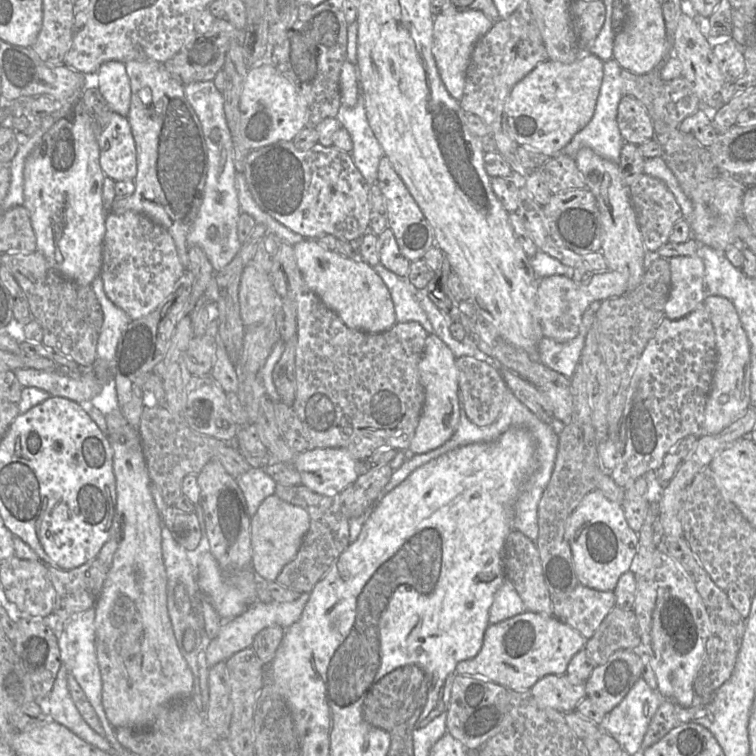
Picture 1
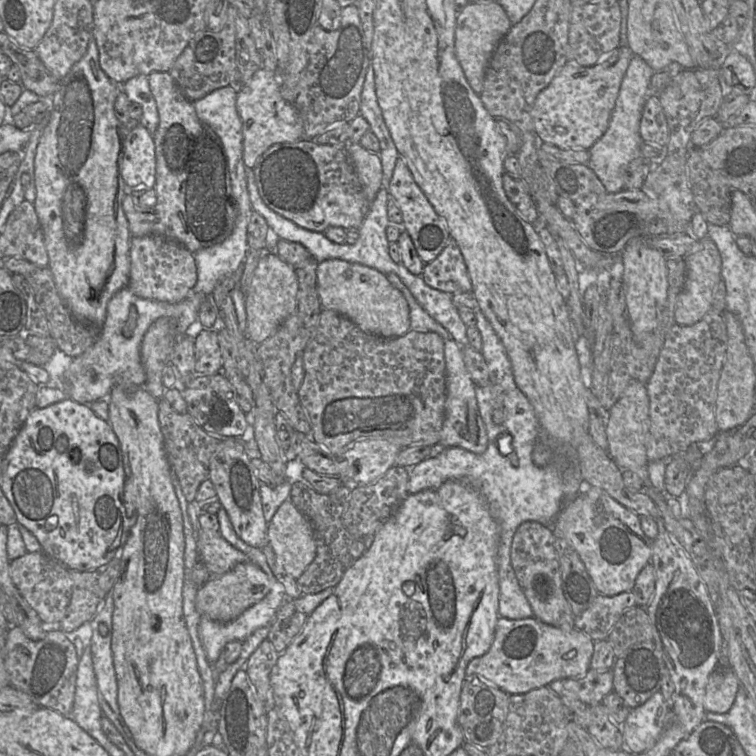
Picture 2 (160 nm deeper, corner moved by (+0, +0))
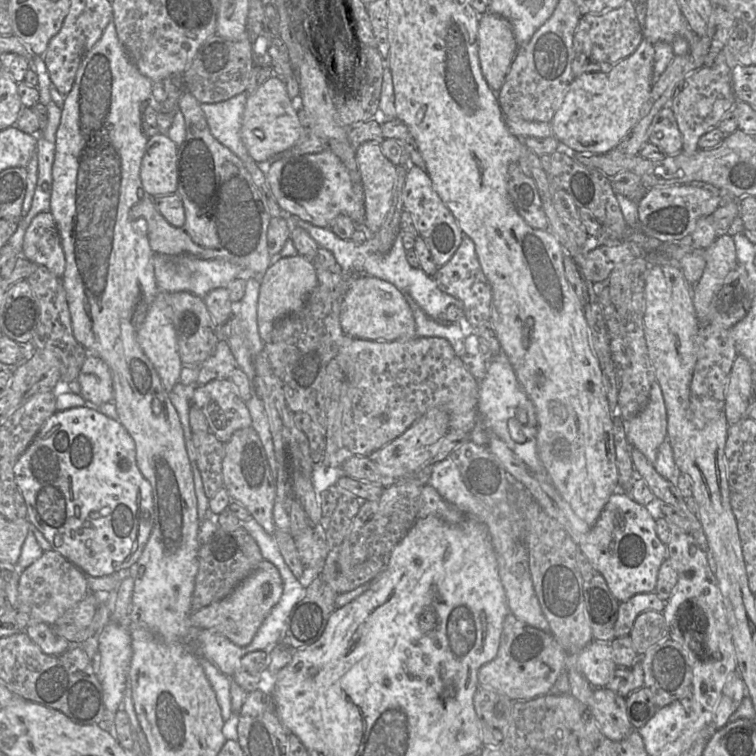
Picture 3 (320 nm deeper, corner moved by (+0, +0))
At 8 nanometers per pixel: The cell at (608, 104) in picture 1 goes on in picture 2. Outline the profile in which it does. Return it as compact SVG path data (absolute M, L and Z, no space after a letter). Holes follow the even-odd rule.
M633 56L621 82L609 126L588 150L590 159L587 166L595 172L609 193L625 190L623 172L626 166L633 160L642 159L639 123L646 98L651 95L649 86L654 73L655 71L641 57Z

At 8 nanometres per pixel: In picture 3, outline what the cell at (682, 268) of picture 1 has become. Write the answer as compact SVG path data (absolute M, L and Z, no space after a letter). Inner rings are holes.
M728 234L719 235L704 252L704 272L692 287L693 305L701 325L708 322L711 303L725 277L738 265L735 243Z

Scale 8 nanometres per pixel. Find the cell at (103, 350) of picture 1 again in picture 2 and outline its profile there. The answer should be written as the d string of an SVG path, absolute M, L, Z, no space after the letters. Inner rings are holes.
M128 287L117 291L107 305L104 324L99 338L81 355L73 358L63 375L63 389L68 396L81 404L90 405L98 400L107 400L116 384L144 387L145 371L140 359L140 346L148 328L161 317L175 321L177 336L183 336L187 328L198 318L201 303L207 295L189 294L177 303L160 302L141 298Z

